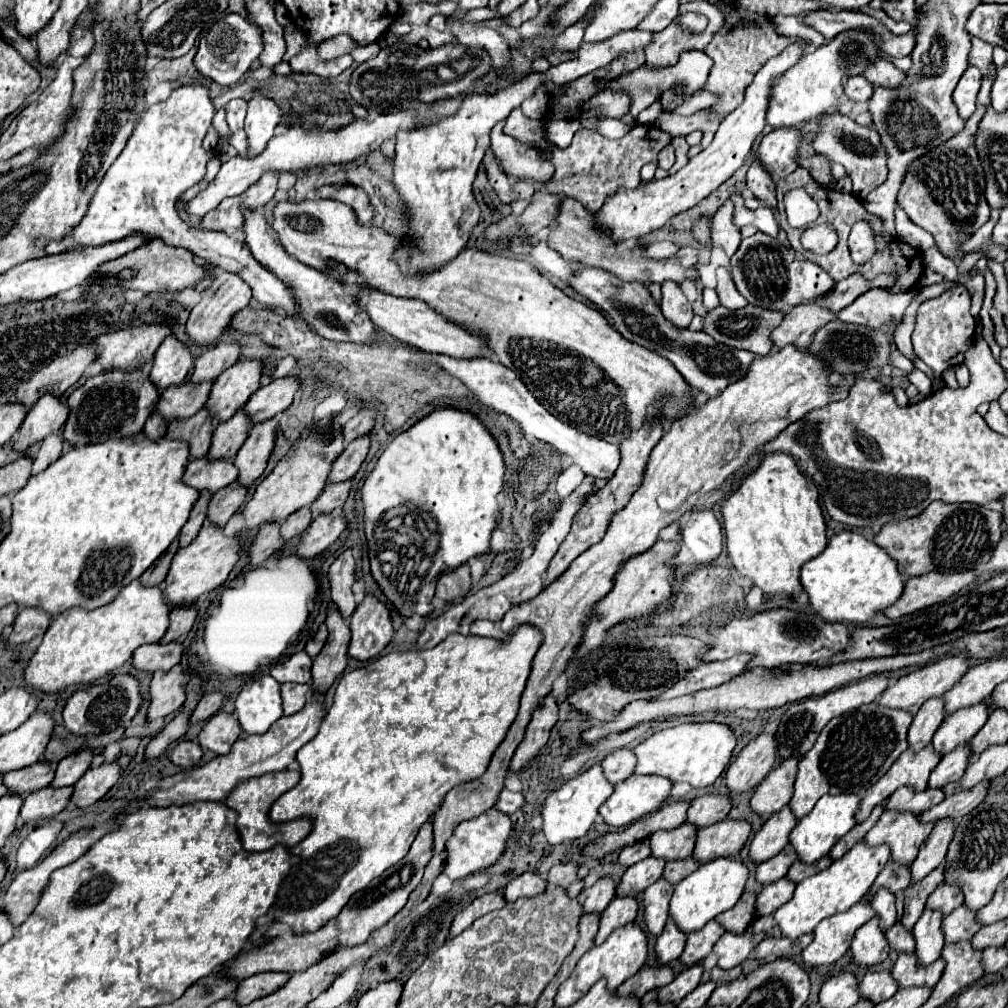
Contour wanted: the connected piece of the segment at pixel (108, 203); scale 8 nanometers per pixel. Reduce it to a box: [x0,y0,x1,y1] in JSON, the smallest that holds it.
[46,85,298,313]

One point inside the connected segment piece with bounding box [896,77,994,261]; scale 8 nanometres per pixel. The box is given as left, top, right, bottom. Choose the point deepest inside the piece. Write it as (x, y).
(943, 191)

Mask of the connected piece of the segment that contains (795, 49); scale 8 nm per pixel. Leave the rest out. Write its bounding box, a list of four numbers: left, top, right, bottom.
[596,41,808,241]

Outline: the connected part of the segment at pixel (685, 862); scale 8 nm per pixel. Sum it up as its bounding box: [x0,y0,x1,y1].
[664,855,700,883]

